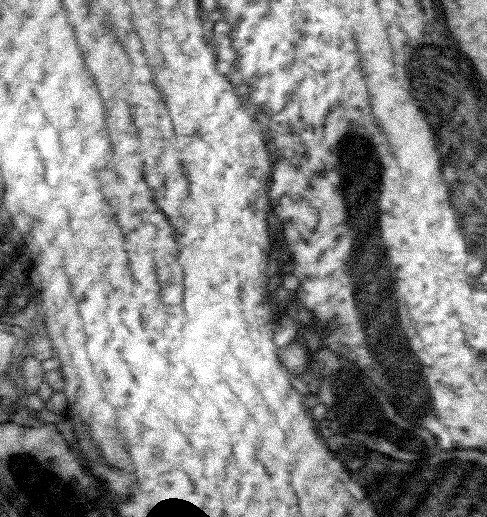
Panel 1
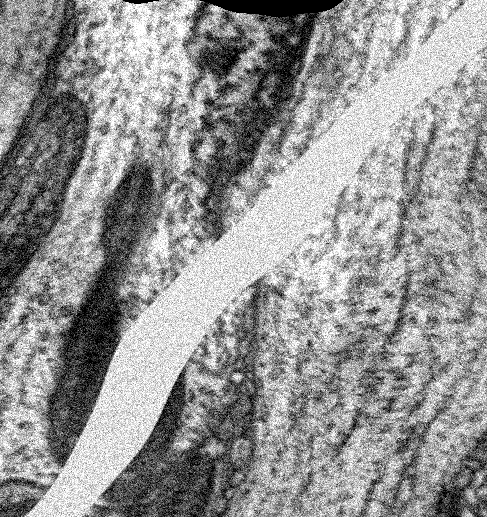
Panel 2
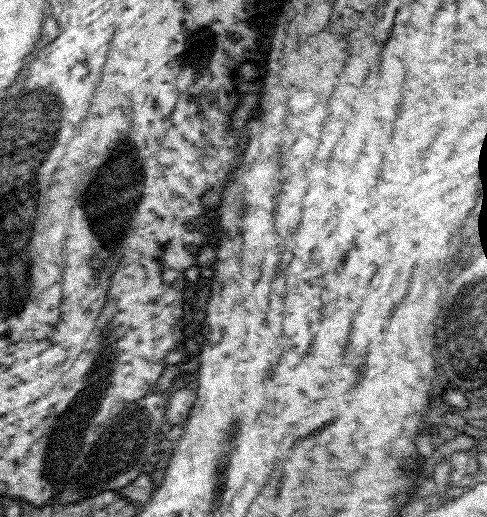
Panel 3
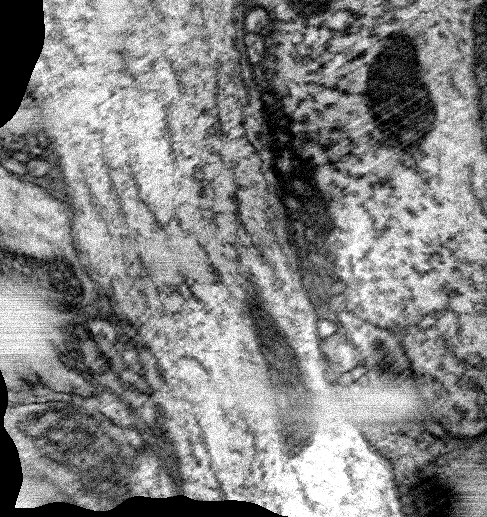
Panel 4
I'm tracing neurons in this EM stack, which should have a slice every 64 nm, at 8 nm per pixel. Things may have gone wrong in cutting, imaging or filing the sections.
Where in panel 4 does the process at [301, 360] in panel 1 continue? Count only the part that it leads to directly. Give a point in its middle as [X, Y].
[341, 359]

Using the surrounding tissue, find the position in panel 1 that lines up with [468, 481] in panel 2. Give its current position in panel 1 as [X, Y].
[56, 384]

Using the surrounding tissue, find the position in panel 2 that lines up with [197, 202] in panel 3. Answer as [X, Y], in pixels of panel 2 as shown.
[206, 203]

